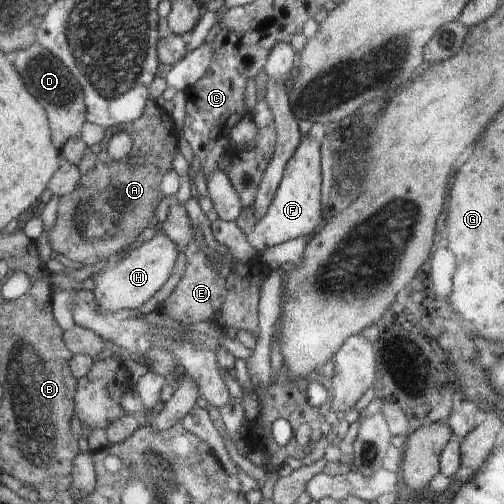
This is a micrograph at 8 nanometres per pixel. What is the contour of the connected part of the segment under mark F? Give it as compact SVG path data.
M302 138L300 145L296 148L294 155L286 164L282 181L278 186L276 195L269 208L255 226L246 233L246 241L254 251L262 254L267 249L285 244L290 240L303 238L308 232L319 229L318 224L322 222L322 178L320 178L320 146L318 142L308 138Z

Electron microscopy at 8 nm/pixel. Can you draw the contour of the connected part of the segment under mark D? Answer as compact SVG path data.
M37 43L29 48L19 49L14 62L18 62L18 70L22 70L22 80L28 92L46 110L53 146L61 149L70 138L81 137L82 130L86 126L86 106L84 92L76 76L72 76L72 72L56 56L52 56Z

